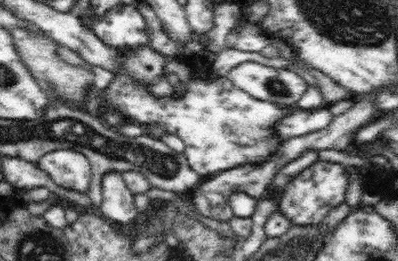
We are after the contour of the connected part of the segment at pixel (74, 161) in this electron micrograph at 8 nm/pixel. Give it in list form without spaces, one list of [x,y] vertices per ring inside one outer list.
[[[56,149],[42,155],[35,165],[46,172],[56,184],[87,193],[92,172],[90,163],[79,151]]]

